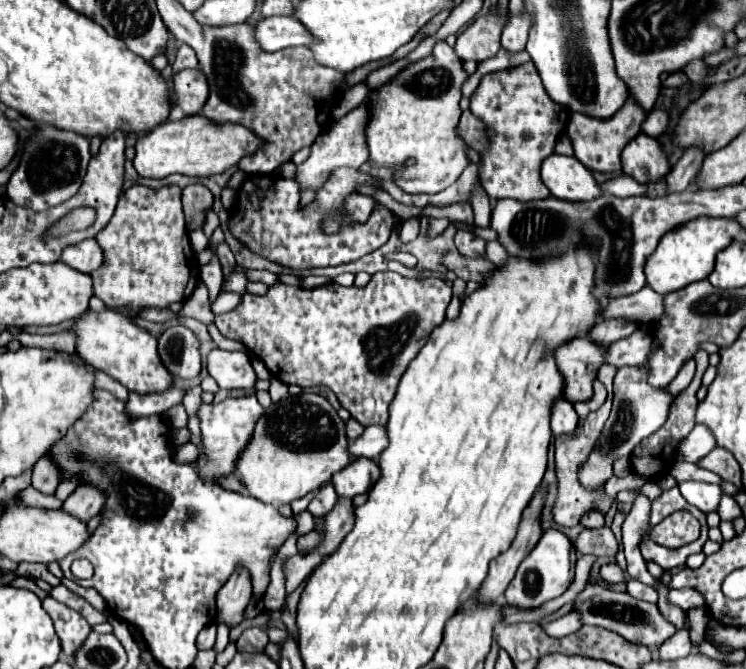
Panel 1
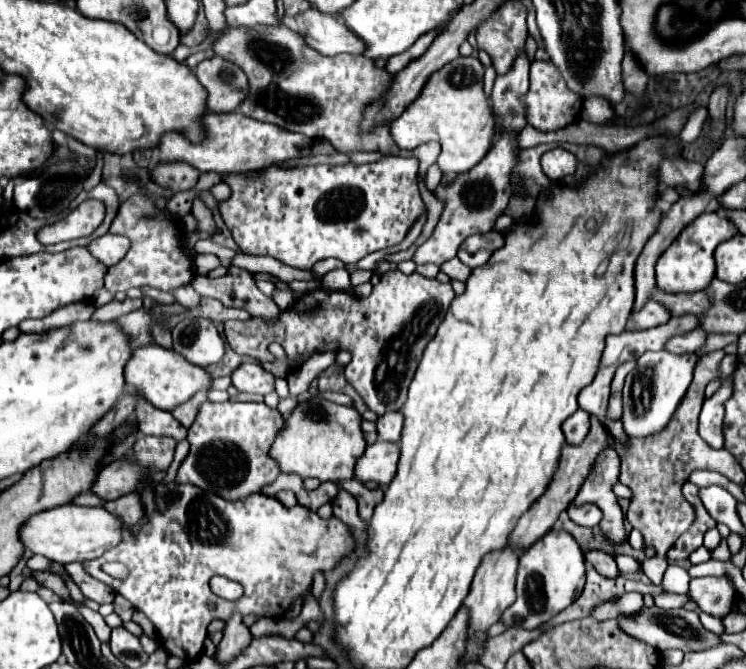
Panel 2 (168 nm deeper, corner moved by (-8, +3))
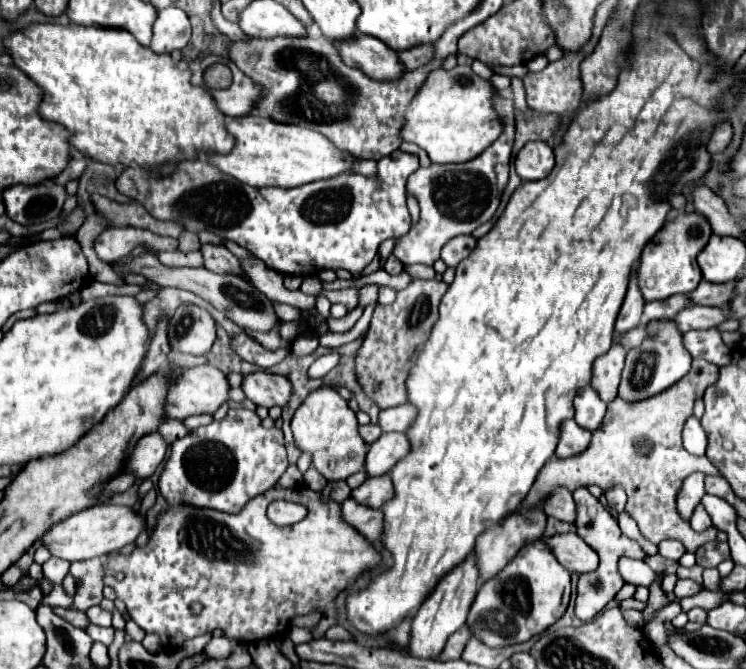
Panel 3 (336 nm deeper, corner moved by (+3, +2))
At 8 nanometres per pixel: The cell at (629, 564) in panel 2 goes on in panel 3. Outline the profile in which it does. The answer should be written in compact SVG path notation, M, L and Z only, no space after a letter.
M622 558L620 560L620 574L624 574L626 582L632 582L632 584L638 584L638 586L646 586L650 588L654 582L656 582L656 572L642 560L628 560L628 558Z

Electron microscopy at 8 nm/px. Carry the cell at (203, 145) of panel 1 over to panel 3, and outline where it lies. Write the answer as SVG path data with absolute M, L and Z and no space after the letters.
M250 114L242 118L232 118L228 122L228 132L234 134L236 146L230 154L208 154L208 160L218 166L222 172L236 176L240 182L254 188L262 186L280 186L294 188L310 184L316 180L326 180L340 176L352 170L356 156L338 150L326 136L300 128L296 124L280 124L260 114Z

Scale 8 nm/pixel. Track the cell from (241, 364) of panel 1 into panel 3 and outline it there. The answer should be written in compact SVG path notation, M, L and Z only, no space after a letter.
M258 370L244 376L242 390L248 400L256 406L272 408L272 406L286 406L292 396L292 382L286 376L272 374L266 370Z

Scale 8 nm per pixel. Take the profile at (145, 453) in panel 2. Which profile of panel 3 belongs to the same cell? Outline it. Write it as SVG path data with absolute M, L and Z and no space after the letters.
M146 434L130 454L126 462L126 472L136 472L138 478L148 478L154 474L154 470L164 460L164 454L168 450L168 442L162 434Z

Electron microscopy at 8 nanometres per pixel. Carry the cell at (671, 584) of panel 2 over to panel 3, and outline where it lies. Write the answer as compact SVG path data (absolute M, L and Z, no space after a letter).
M678 580L678 582L676 582L676 588L674 588L676 598L694 596L694 594L698 594L698 592L702 592L702 586L696 584L696 582L692 582L692 580Z

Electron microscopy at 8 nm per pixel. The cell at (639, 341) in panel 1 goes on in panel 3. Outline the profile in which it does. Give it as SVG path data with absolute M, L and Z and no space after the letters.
M718 328L692 330L684 334L684 346L692 358L704 358L716 366L724 366L730 360L730 348L718 336Z

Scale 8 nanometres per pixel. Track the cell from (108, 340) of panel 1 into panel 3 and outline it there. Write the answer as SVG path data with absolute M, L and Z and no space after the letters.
M206 364L196 368L178 368L176 370L176 382L170 386L168 402L166 402L166 414L168 418L184 420L192 414L214 414L224 402L230 400L228 396L230 384L222 370Z

